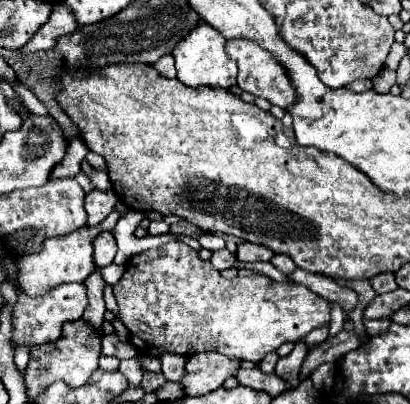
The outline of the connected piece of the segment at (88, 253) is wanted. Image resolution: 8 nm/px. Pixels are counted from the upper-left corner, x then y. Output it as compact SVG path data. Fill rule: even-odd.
M111 212L97 226L83 226L71 234L47 238L43 242L43 250L39 254L31 254L31 256L21 258L19 280L17 280L21 290L29 296L41 296L43 292L47 292L47 290L51 290L63 282L85 282L87 276L91 276L97 270L97 266L93 262L93 240L95 240L95 236L105 232L105 230L113 230L117 220L119 220L119 214Z

